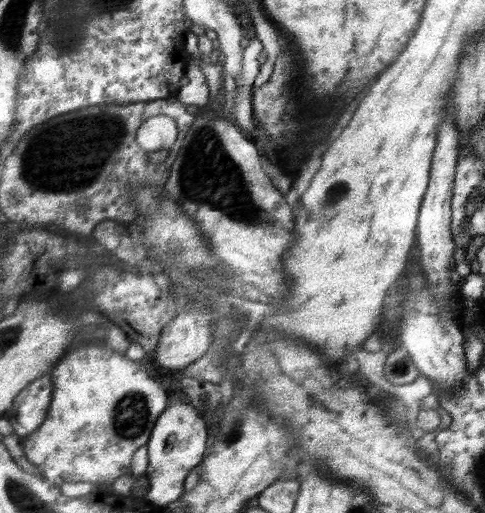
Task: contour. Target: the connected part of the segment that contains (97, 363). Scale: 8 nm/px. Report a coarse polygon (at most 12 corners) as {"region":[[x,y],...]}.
{"region":[[106,346],[54,367],[24,451],[61,486],[130,473],[168,395]]}

